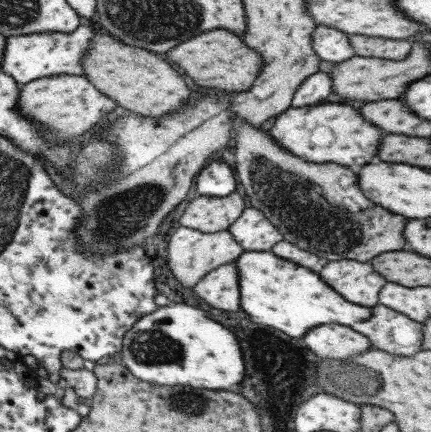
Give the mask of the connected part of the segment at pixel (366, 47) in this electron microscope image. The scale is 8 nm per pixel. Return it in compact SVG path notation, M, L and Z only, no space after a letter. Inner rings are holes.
M361 34L349 35L350 46L356 56L402 60L411 49L406 39L394 40L380 37L364 37Z

